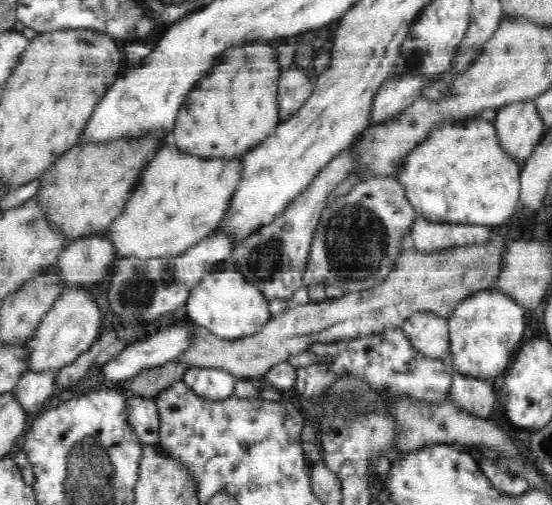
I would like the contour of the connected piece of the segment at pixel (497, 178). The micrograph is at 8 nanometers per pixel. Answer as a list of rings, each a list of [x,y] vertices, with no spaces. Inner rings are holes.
[[[474,119],[470,127],[446,127],[446,131],[438,131],[430,143],[422,143],[422,147],[414,151],[410,167],[406,167],[398,182],[406,189],[406,197],[418,216],[431,222],[482,226],[502,225],[514,215],[521,195],[522,164],[500,146],[497,132],[490,121]]]

